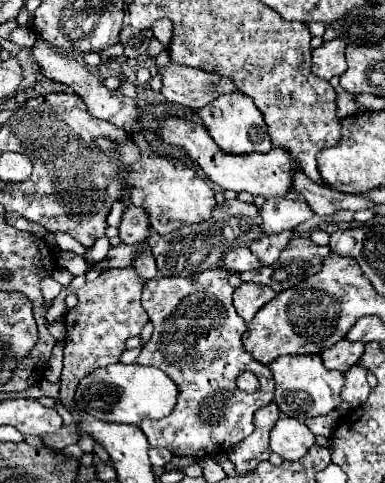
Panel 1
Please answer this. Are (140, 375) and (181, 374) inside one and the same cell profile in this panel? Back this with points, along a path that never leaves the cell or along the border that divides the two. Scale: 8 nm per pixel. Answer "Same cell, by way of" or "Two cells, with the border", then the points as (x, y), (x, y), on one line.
Two cells, with the border (136, 362), (144, 366), (159, 368), (172, 378), (180, 389), (178, 403), (169, 416), (155, 420), (145, 419), (139, 425)

